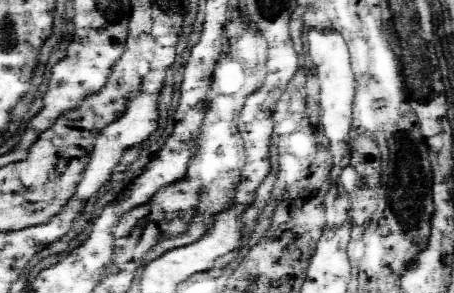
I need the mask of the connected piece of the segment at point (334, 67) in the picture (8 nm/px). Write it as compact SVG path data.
M308 29L308 53L316 65L316 77L320 81L320 107L324 133L330 139L330 151L334 167L346 167L350 161L350 123L352 123L352 99L354 99L354 73L350 69L350 55L344 37L334 29Z

